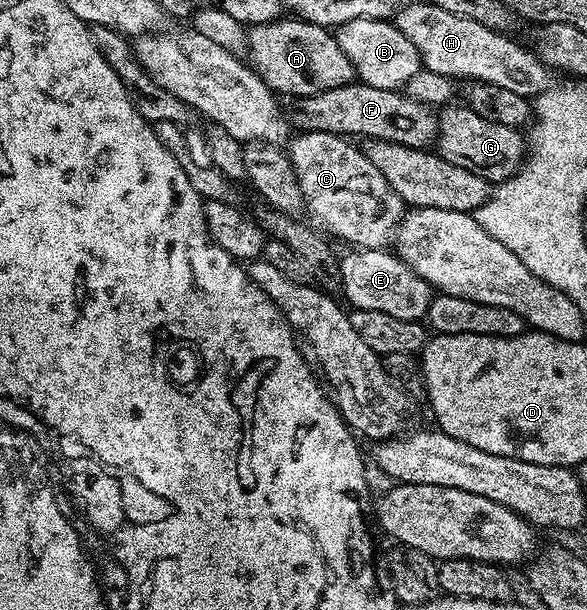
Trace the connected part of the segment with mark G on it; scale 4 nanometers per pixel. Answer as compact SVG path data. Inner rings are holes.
M450 104L444 107L437 116L435 150L443 160L447 160L451 164L459 164L459 168L467 168L467 172L475 172L475 176L483 176L491 184L496 184L504 182L505 179L517 173L527 152L527 142L522 131L516 126L491 124L487 120L483 120L483 116L471 112L464 104Z

